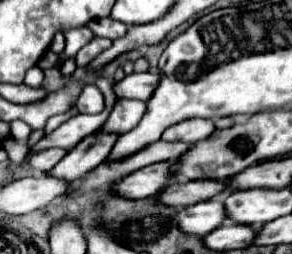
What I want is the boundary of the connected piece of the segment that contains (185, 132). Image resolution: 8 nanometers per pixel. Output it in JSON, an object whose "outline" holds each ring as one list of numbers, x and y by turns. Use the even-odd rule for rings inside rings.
{"outline":[[189,119,189,121,181,121,173,127,169,127,169,131,165,131,165,135,161,135,161,139,197,143,201,139,207,139,213,131,215,131,215,127,213,127,211,119]]}

